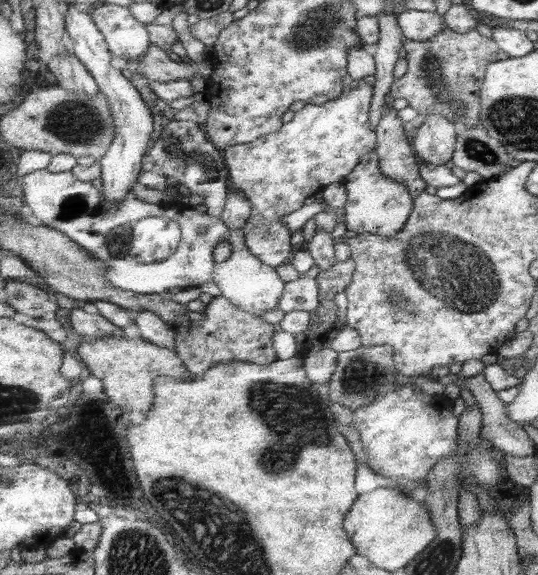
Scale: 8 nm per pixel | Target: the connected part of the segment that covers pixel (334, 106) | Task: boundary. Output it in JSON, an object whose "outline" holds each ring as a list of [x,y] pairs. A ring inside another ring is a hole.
{"outline":[[[364,79],[358,80],[350,88],[349,92],[342,92],[338,98],[323,101],[321,105],[304,104],[297,106],[294,119],[270,133],[266,137],[260,137],[252,143],[234,145],[230,149],[223,150],[224,161],[228,166],[230,188],[244,193],[252,205],[252,216],[248,218],[248,224],[244,224],[244,239],[250,253],[256,254],[260,261],[277,268],[289,263],[296,250],[292,244],[293,233],[290,226],[282,222],[282,217],[302,209],[307,197],[312,197],[334,183],[342,182],[345,177],[354,171],[364,155],[376,149],[378,138],[376,130],[370,125],[370,109],[374,98],[374,84],[368,85]]]}

